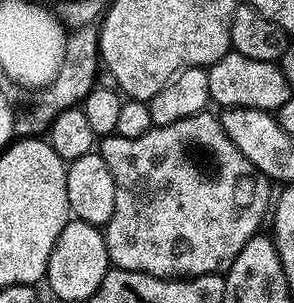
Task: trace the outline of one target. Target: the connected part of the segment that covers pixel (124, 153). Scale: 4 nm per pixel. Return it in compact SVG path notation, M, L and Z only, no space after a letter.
M205 113L186 117L182 121L174 121L174 125L152 126L142 137L122 137L121 135L106 135L99 140L98 153L102 161L106 161L106 169L110 169L110 177L114 177L114 213L110 221L103 228L108 261L112 267L121 267L127 271L137 271L153 275L159 279L195 279L198 275L218 275L227 272L230 265L234 265L234 257L242 253L242 245L250 241L261 230L260 222L265 222L270 211L270 195L268 187L270 180L266 178L242 153L238 153L238 145L226 137L226 129L222 129L219 118L215 114Z

